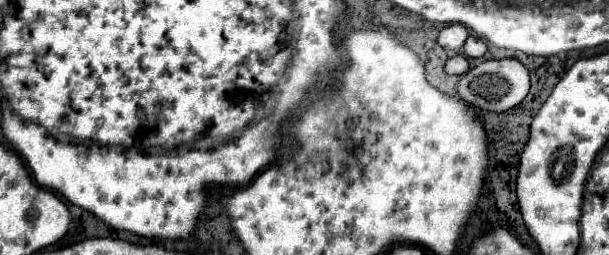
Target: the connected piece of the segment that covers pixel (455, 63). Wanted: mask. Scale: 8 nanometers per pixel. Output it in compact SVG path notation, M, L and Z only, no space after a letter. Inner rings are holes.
M457 55L457 57L449 59L447 65L445 65L445 71L447 71L449 75L465 75L467 69L469 69L469 61L467 61L467 57L463 57L463 55Z

